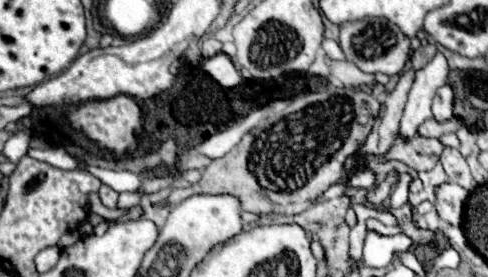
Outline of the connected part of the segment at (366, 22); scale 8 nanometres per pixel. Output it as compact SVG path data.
M363 18L357 22L345 22L341 24L341 36L339 36L341 50L345 52L345 58L353 62L359 70L369 74L399 74L409 58L409 38L401 32L401 28L385 18Z

